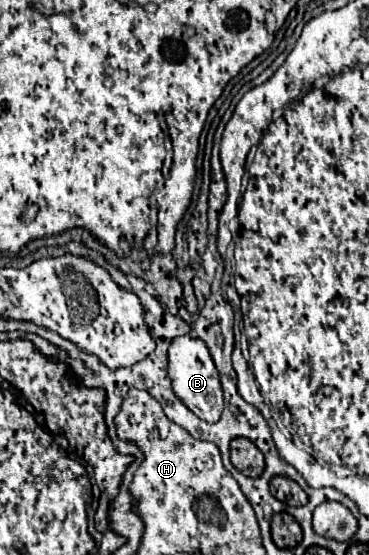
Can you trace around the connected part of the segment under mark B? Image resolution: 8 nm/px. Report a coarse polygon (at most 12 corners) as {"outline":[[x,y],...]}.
{"outline":[[200,338],[168,348],[174,394],[204,422],[224,410],[218,370]]}

